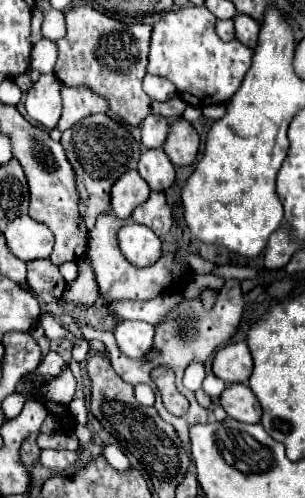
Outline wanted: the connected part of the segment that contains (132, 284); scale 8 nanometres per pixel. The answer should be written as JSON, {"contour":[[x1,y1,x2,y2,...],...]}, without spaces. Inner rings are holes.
{"contour":[[108,211,104,215,98,215,96,225,88,233,88,255,92,259,92,267,94,267,94,273,96,273,96,283,100,287,100,293,106,301,112,301,112,299,154,299,162,289,170,287,170,283,176,277,184,275,186,269,182,265,174,263,174,253,164,255,160,261,156,261,150,267,138,269,138,267,130,265,124,259,124,255,120,253,118,241,116,241,118,229,122,225,126,225,126,221,118,219,116,215,112,215]]}

